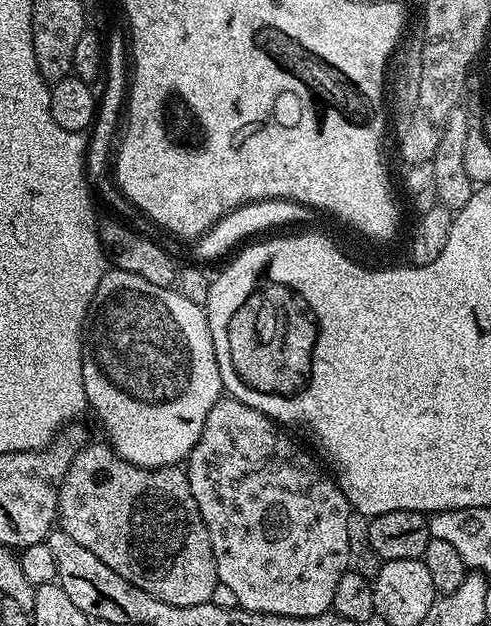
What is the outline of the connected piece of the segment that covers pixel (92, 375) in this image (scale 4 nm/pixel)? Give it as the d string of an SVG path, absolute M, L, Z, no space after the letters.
M118 269L108 270L107 274L101 277L101 285L97 285L97 293L93 297L89 308L89 314L85 324L85 346L83 348L83 384L87 394L87 406L99 418L103 426L106 442L116 451L122 459L129 461L138 467L173 467L182 464L187 456L197 445L205 425L205 417L209 409L224 394L221 373L217 365L217 357L213 349L213 341L209 333L206 310L200 304L189 301L188 297L182 295L178 289L170 287L161 288L153 285L150 281L139 276L137 273L120 271Z

